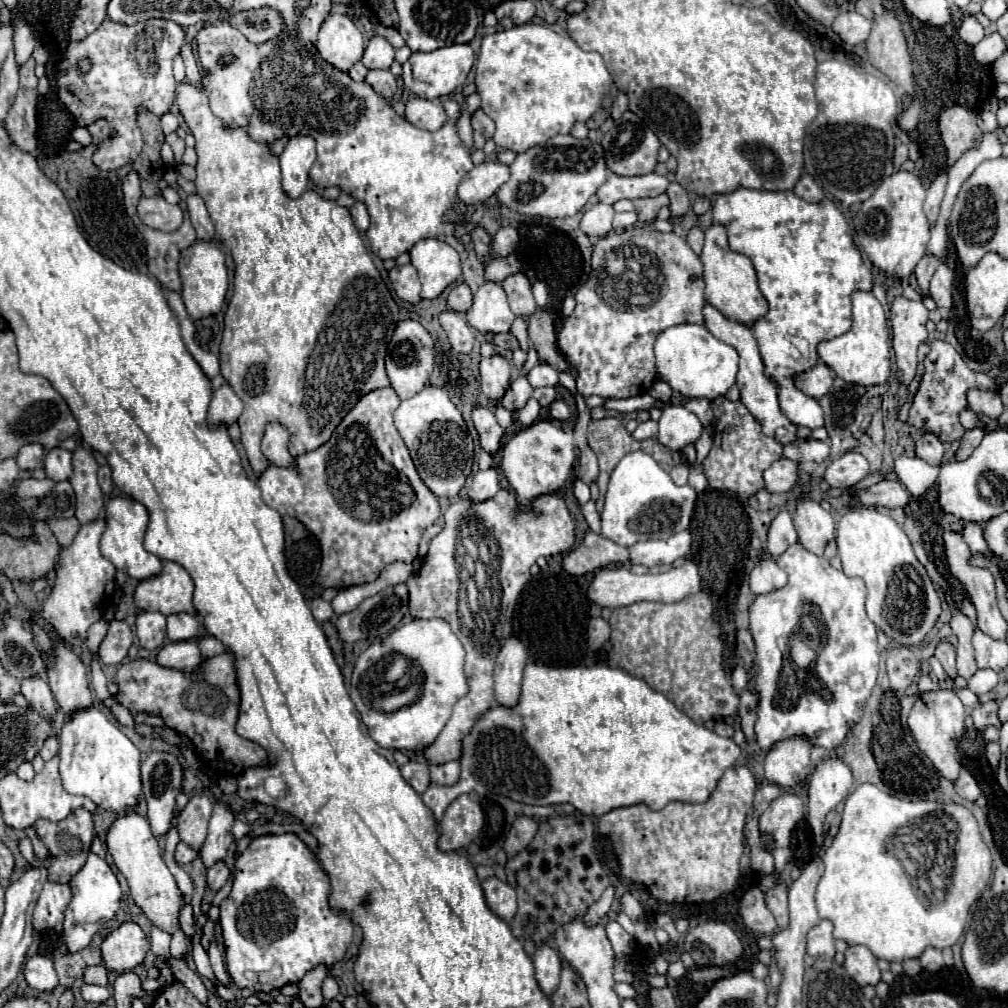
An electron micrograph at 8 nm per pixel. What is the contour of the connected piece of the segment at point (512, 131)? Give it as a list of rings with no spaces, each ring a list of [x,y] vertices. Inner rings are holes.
[[[525,23],[483,39],[475,69],[475,85],[481,97],[481,109],[495,121],[493,139],[497,147],[523,153],[529,147],[543,145],[559,133],[571,133],[577,121],[585,123],[601,107],[603,97],[611,91],[613,79],[599,53],[585,53],[571,37],[559,35],[547,25]]]

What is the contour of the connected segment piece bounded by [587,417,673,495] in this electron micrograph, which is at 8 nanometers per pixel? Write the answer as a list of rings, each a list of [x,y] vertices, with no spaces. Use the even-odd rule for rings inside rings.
[[[607,417],[607,419],[599,419],[599,421],[593,419],[587,429],[587,441],[599,459],[597,485],[601,489],[601,495],[607,489],[607,481],[609,481],[611,471],[615,469],[615,465],[621,461],[621,457],[625,453],[645,451],[645,453],[653,455],[657,461],[665,459],[665,463],[669,463],[673,459],[671,451],[665,449],[657,439],[635,441],[629,435],[629,431],[625,429],[625,425],[621,421],[617,421],[615,417]]]

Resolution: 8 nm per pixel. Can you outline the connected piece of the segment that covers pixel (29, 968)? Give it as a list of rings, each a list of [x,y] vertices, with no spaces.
[[[35,955],[27,959],[25,963],[25,979],[31,989],[41,991],[41,993],[51,993],[59,985],[59,977],[55,973],[53,961],[43,955]]]

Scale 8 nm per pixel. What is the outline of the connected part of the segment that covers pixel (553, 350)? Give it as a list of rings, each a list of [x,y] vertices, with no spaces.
[[[537,309],[533,317],[529,317],[529,339],[541,361],[551,365],[555,371],[569,371],[565,357],[557,349],[557,335],[549,311]]]

